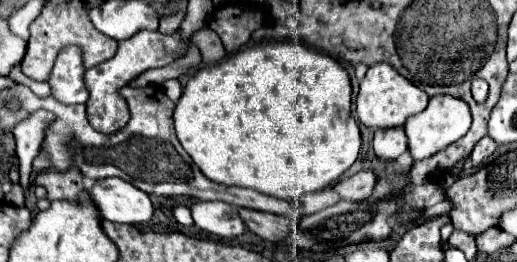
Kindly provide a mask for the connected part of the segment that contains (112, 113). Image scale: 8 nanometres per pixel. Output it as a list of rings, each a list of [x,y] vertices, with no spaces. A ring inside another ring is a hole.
[[[142,30],[142,32],[134,34],[132,38],[120,40],[116,56],[112,56],[112,60],[106,60],[104,64],[96,64],[96,68],[86,70],[86,84],[88,84],[88,92],[90,92],[90,100],[86,104],[86,114],[88,114],[88,122],[92,124],[92,128],[98,132],[104,132],[104,134],[112,134],[112,132],[120,130],[130,120],[128,104],[118,94],[120,88],[124,88],[126,84],[130,84],[134,78],[138,78],[142,72],[146,72],[150,68],[162,68],[162,66],[170,64],[172,60],[180,58],[180,52],[184,52],[184,50],[182,50],[178,32],[172,36],[164,36],[160,32]]]

